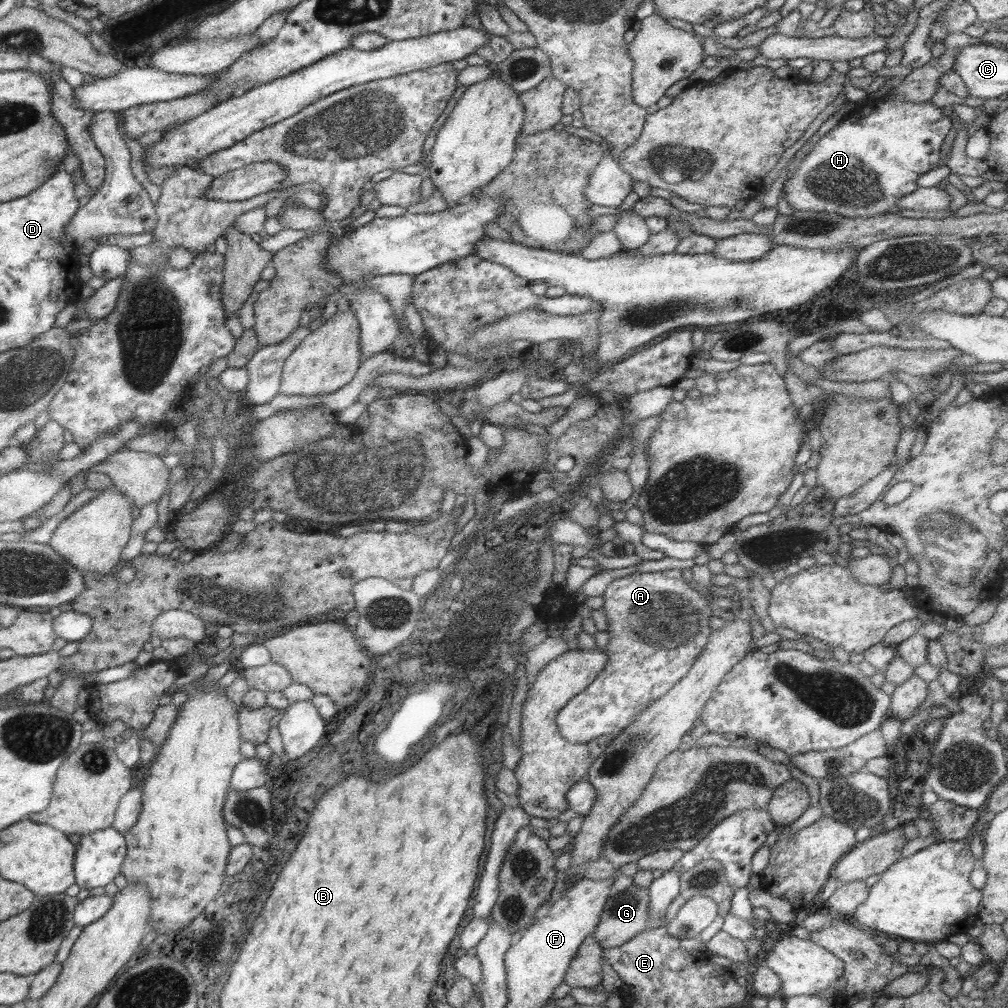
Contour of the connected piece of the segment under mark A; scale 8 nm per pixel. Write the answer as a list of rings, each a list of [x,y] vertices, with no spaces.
[[[681,569],[662,570],[661,572],[632,572],[627,576],[609,581],[603,591],[603,606],[608,634],[604,648],[606,661],[597,674],[597,678],[576,696],[573,696],[564,708],[559,710],[555,725],[557,731],[571,744],[587,743],[599,736],[611,734],[617,736],[639,713],[651,707],[653,701],[661,699],[677,680],[681,680],[695,659],[707,644],[710,633],[709,617],[711,605],[709,598],[690,588],[681,577]]]

